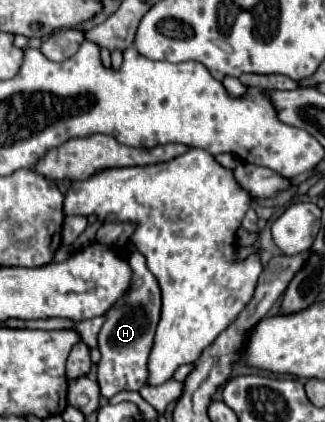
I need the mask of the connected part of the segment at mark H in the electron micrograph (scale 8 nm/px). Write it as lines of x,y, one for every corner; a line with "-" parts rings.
132,251
128,265
132,267
132,287
128,287
122,299
118,299
106,311
106,321
98,333
98,385
102,395
108,399
124,389
138,391
148,381
148,355
152,349
156,325
160,321
160,287
156,277
146,267
144,255
140,251

